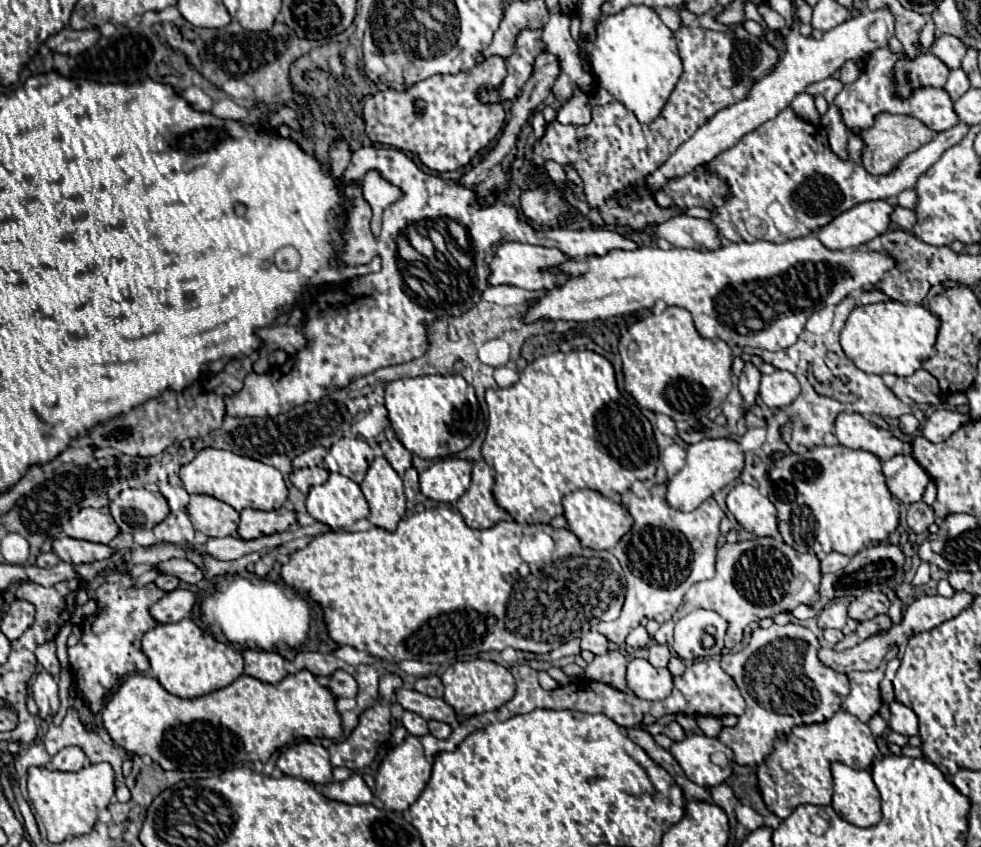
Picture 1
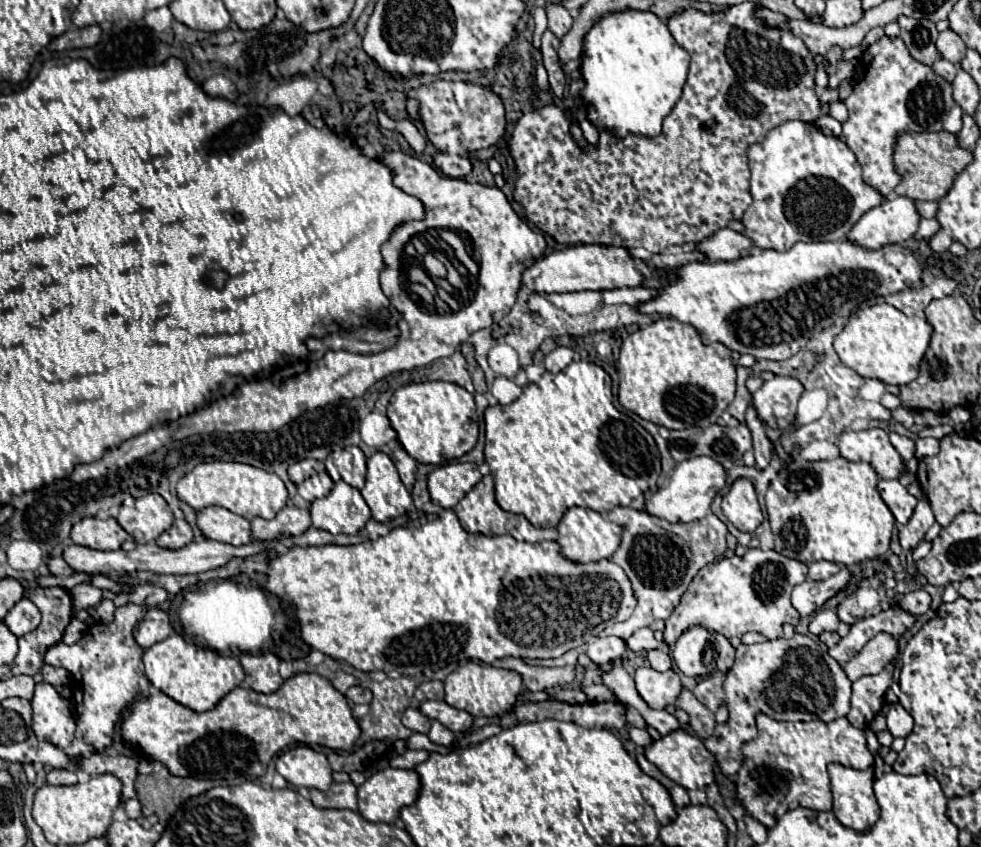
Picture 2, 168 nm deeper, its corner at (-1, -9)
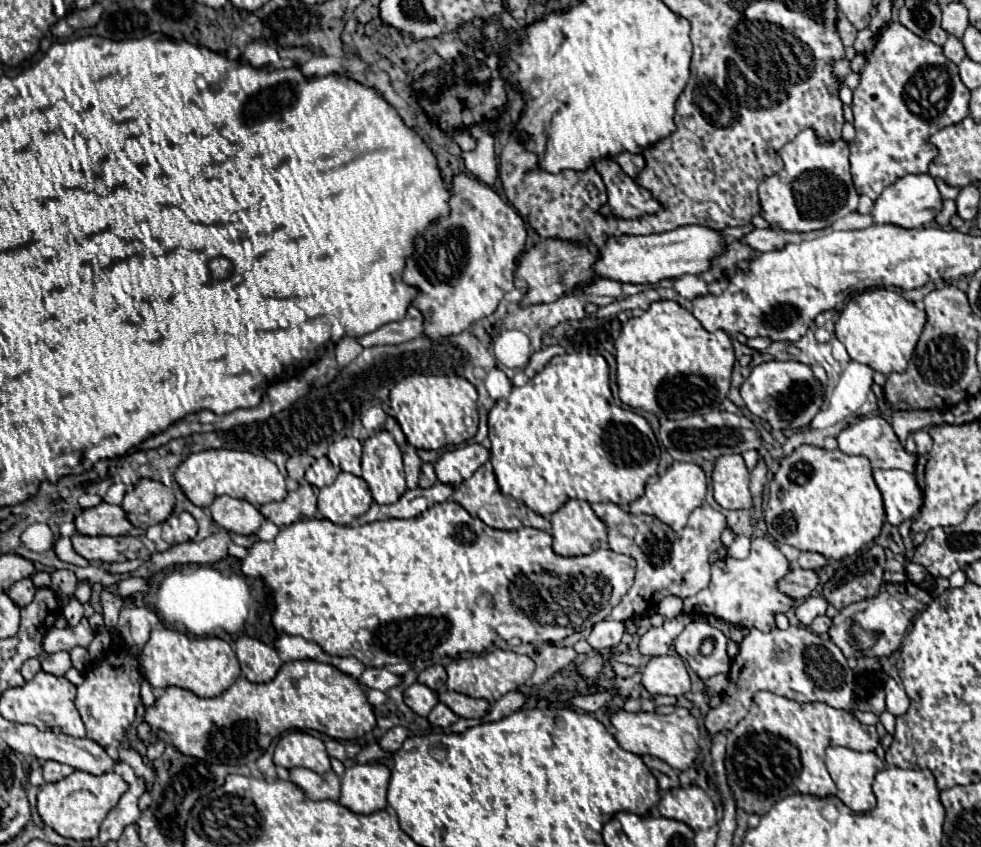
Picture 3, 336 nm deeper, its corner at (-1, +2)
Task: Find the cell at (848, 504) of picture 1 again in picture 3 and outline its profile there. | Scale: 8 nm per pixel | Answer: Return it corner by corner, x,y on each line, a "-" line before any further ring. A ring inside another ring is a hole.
801,445
789,457
781,459
781,467
769,483
769,505
765,509
765,523
769,535
773,535
779,543
787,543
799,551
817,551
831,559
843,559
855,555
875,537
879,537
885,507
881,491
873,481
873,467
867,457
845,455
839,449
827,451
815,445

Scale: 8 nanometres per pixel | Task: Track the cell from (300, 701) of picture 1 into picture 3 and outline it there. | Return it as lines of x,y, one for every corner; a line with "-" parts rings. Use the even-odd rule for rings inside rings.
289,661
279,669
277,677
269,683
251,683
245,677
239,677
225,693
211,699
197,697
195,693
179,687
167,687
165,693
157,697
151,707
145,709
143,719
145,723
149,723
151,729
167,733
171,737
173,747
179,753
191,755
209,763
221,763
221,765
255,763
267,751
271,741
289,729
301,729
301,731
313,729
333,739
351,741
375,727
373,709
367,703
365,691
357,683
357,679
351,679
349,675
335,669
333,665
319,663
319,661

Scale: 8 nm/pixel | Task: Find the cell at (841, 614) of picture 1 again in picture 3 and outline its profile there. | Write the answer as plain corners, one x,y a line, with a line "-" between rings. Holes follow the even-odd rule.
807,597
799,607
797,607
797,619
803,625
811,625
811,621
819,615
825,615
829,603
825,601
825,597

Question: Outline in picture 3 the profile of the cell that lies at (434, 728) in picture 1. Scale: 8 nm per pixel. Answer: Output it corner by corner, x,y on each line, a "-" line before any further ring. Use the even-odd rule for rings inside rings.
437,703
433,709
431,709
431,713
429,713
429,723
433,725
433,727
449,727
449,725
453,725
459,717
447,707
447,705
443,705
443,703

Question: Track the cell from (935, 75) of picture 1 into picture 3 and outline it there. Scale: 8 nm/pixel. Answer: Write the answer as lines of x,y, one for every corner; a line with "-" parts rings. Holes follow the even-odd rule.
949,37
947,43
943,45
943,53
947,59
951,59
953,63
961,63
961,59
965,59
965,49
961,45
961,41
957,37

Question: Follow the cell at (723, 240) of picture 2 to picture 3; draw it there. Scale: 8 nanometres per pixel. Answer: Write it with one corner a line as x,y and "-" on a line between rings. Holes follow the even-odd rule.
753,229
749,233
745,233
741,237
741,241
745,245
749,245
755,251
769,251
769,249
781,249
781,245
785,245
785,241
781,239
781,233
773,231
773,229

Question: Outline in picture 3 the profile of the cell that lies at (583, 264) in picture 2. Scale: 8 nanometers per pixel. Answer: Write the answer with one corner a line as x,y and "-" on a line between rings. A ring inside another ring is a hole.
687,225
673,231
657,233
657,235
621,235
609,237
607,245
595,255
593,273
601,279
613,279
621,283
635,285
653,285
663,279
675,279
681,275
699,275
709,269
711,257
719,255
725,249
725,241
721,233
713,229
705,229
699,225

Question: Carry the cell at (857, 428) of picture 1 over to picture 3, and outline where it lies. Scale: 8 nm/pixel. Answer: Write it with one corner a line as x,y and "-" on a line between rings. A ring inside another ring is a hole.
879,415
863,417
863,419
851,423
849,427
845,427
837,435
837,441
839,441
839,449
843,453
847,453
847,455
863,455
863,457
867,457
871,461
873,467
879,467
879,469
903,469
903,471
909,471
909,473
915,471
917,457
905,453
905,449
901,447
895,431
891,429
891,425

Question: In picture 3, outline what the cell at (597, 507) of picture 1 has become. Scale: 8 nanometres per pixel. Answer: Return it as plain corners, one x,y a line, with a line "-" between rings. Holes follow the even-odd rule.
569,499
551,515
553,551
559,555
589,555
607,545
607,525
595,515
591,505

